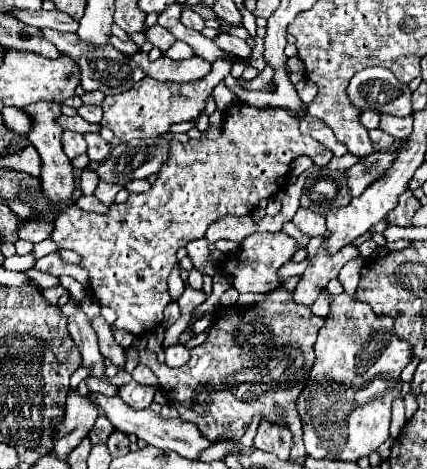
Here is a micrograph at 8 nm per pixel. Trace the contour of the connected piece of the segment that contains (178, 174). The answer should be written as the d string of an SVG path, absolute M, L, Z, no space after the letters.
M236 103L236 105L232 105L232 107L226 111L226 129L222 131L222 137L220 137L220 139L214 139L214 141L212 141L212 139L200 139L200 141L188 141L188 143L172 141L172 157L170 157L170 161L166 161L166 163L162 165L162 169L160 169L160 173L158 173L158 181L156 181L148 191L144 191L144 193L140 193L140 195L130 195L126 203L112 203L112 205L108 207L108 213L104 213L104 215L86 213L86 211L78 209L74 203L66 205L66 207L60 211L60 215L58 215L56 221L54 221L52 239L54 239L62 249L72 249L72 251L76 251L76 253L82 257L82 263L80 263L80 265L90 273L90 289L92 289L94 297L98 299L100 305L112 307L112 309L116 311L116 315L118 315L118 319L116 319L116 323L114 323L112 327L130 331L130 333L136 335L136 337L146 335L148 331L156 329L156 327L162 323L162 319L164 319L162 313L164 313L166 305L170 303L170 293L168 293L166 279L168 279L168 275L170 275L172 265L176 263L176 251L178 251L180 247L184 247L186 243L190 243L190 241L194 241L194 239L202 239L204 233L206 233L206 229L210 227L210 223L214 223L218 217L224 217L224 215L238 215L238 217L248 215L248 213L252 213L252 211L258 207L258 201L260 201L260 199L276 195L276 193L284 187L286 175L288 175L288 171L290 171L290 163L292 163L296 157L306 155L306 157L310 157L316 165L328 165L328 163L330 163L332 151L330 151L328 147L324 147L322 143L318 143L316 139L312 139L312 137L308 137L308 135L302 135L300 129L298 129L298 123L300 123L300 121L296 121L296 117L290 117L290 115L288 115L284 109L280 109L280 107L258 109L258 107L250 107L250 105L246 105L246 103Z

